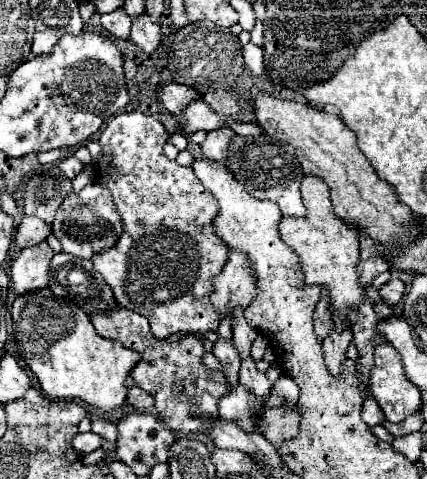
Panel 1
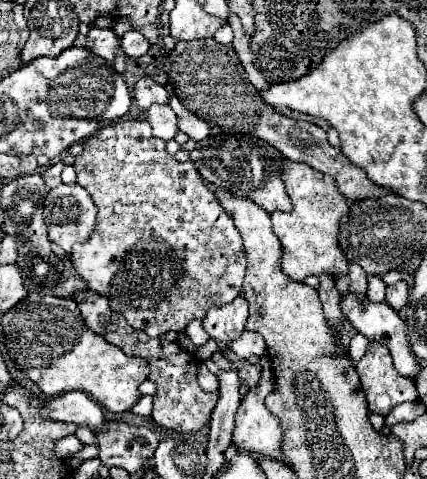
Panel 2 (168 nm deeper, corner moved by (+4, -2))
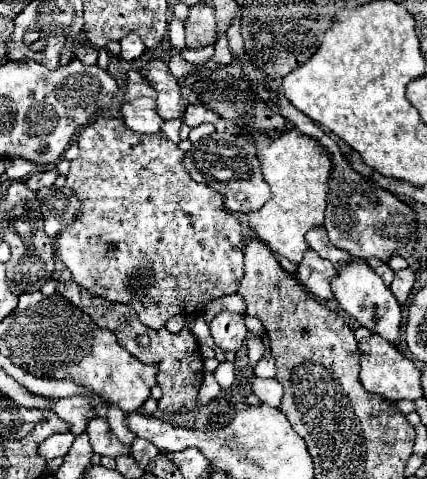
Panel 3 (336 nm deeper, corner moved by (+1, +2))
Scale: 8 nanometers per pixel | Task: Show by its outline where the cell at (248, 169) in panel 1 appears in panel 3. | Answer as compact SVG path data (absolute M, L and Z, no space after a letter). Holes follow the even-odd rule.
M213 132L211 136L195 142L183 158L183 166L195 182L203 182L225 198L225 208L229 212L251 212L259 210L269 198L271 190L261 176L261 166L255 156L255 148L241 136L229 132Z

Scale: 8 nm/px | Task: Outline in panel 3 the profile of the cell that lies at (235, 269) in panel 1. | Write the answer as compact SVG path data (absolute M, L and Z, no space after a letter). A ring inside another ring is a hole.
M221 312L211 322L211 336L215 346L223 352L239 352L247 336L247 328L241 314Z

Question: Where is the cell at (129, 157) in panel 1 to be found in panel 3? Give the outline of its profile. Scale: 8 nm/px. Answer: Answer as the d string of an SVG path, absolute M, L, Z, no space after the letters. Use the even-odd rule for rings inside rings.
M99 118L93 124L81 128L79 134L77 134L77 146L79 146L79 156L71 162L65 186L75 192L75 196L81 202L81 208L79 208L75 220L71 222L71 226L67 226L55 238L55 254L69 268L73 280L81 288L85 288L93 296L105 298L109 302L123 302L123 304L133 306L137 316L139 316L139 320L145 326L149 326L149 328L163 328L167 324L167 320L171 316L179 314L179 312L197 314L197 312L201 312L205 302L237 292L239 282L243 278L243 232L241 232L241 224L231 212L225 210L223 198L215 190L207 188L205 184L197 184L197 182L191 180L191 176L187 174L187 170L185 170L185 166L181 162L183 154L185 154L183 150L179 150L163 132L155 132L151 136L143 136L139 132L131 132L123 124L121 118Z

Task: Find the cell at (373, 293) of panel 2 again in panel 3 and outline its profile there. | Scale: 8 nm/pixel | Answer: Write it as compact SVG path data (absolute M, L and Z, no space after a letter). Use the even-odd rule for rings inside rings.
M369 260L369 266L383 278L383 282L389 286L391 284L391 280L393 280L393 270L387 266L387 262L383 262L383 260Z

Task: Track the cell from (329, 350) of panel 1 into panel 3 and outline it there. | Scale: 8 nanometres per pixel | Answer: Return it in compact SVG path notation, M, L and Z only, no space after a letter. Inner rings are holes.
M307 250L305 258L301 260L301 264L297 264L297 272L295 278L315 296L323 298L323 300L331 300L333 292L331 292L331 278L335 276L335 266L321 258L315 250Z

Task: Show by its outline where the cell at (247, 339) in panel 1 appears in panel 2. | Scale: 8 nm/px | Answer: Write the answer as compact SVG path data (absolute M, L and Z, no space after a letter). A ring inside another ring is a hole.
M244 360L244 366L242 366L242 370L240 370L238 374L240 374L240 380L242 380L242 382L248 382L248 386L256 386L256 384L258 384L260 370L254 368L252 364L248 364L246 360Z

